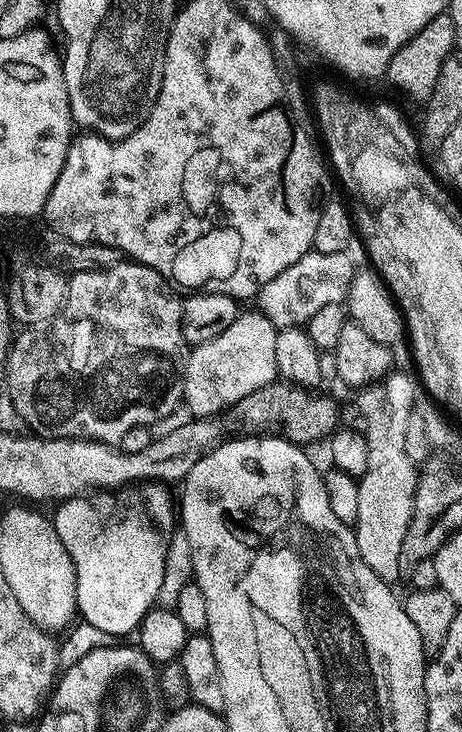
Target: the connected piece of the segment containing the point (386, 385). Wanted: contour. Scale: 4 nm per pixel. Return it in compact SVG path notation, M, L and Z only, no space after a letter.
M396 370L384 377L383 380L363 389L359 393L358 403L364 418L366 428L363 430L366 438L366 446L370 454L370 462L366 466L366 474L359 477L358 483L358 518L354 525L356 541L358 542L358 554L362 554L362 562L378 574L387 584L395 585L396 579L402 576L400 570L400 555L402 554L402 538L406 538L406 530L410 526L412 507L416 498L416 478L418 465L412 461L410 454L406 454L406 422L410 414L417 407L416 390L418 384L409 373L404 370Z

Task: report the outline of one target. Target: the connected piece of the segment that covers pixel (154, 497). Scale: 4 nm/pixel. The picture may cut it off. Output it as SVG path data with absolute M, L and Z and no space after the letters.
M148 482L140 492L140 505L136 512L128 512L123 516L120 512L111 512L111 495L96 494L93 500L87 500L87 495L72 496L63 501L54 515L54 523L58 530L58 538L62 538L62 546L70 554L74 562L76 575L76 607L83 622L102 630L110 638L132 633L144 621L144 615L156 604L158 590L162 586L162 574L166 570L166 554L172 527L177 527L178 512L174 507L174 496L167 492L160 482Z

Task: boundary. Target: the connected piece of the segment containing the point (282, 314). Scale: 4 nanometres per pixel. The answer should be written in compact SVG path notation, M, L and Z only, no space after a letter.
M313 250L306 253L302 258L298 258L298 262L294 262L294 266L282 270L282 274L278 274L278 278L270 278L270 282L266 282L266 286L260 288L258 311L278 330L281 328L299 328L307 325L309 318L317 310L322 310L322 306L339 304L347 297L348 287L352 284L354 275L354 267L352 268L348 258L350 258L348 252L322 254Z

